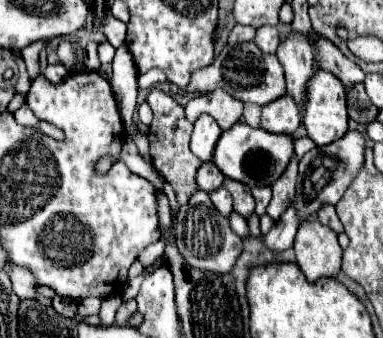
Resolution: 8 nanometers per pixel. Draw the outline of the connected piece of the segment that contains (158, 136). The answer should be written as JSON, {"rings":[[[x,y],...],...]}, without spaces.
{"rings":[[[158,88],[150,90],[146,102],[150,104],[154,112],[154,120],[148,130],[148,140],[150,140],[150,156],[156,172],[172,186],[176,192],[178,204],[186,204],[190,196],[198,190],[196,186],[196,172],[200,168],[200,160],[190,152],[190,134],[192,134],[192,122],[186,120],[184,106],[180,106],[168,92],[162,92]]]}

